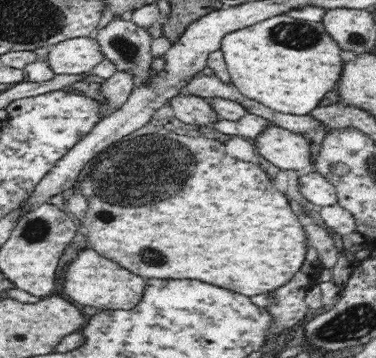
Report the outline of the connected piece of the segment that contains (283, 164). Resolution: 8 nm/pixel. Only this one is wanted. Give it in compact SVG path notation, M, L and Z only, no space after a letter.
M268 127L254 141L260 157L267 159L280 170L304 170L311 167L310 143L301 134L296 134L282 127Z

